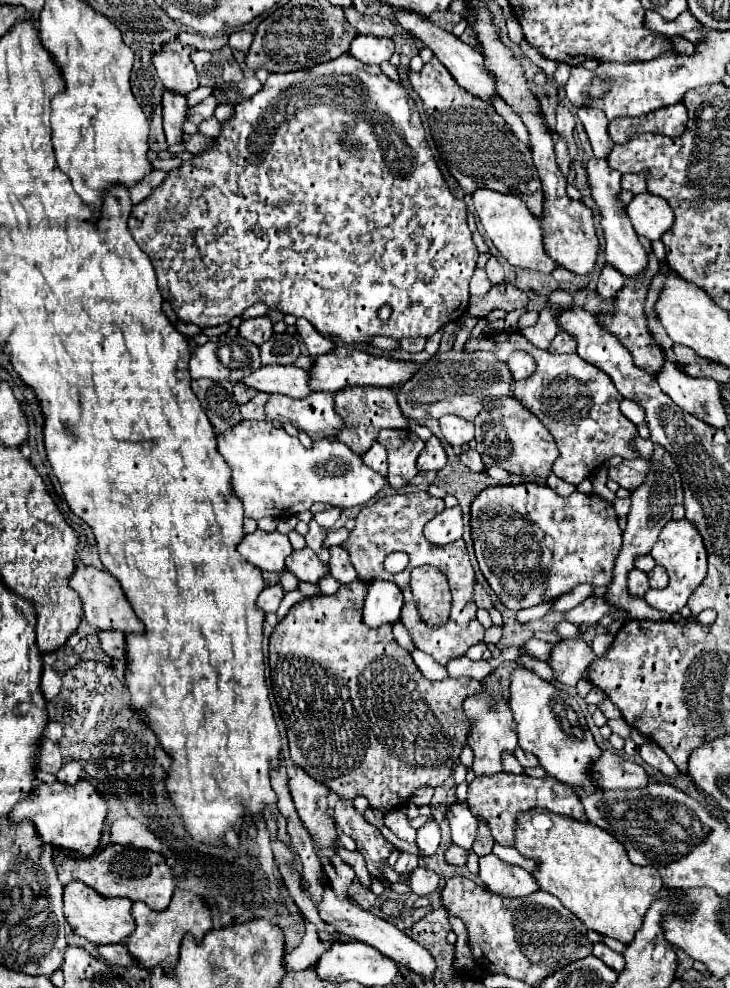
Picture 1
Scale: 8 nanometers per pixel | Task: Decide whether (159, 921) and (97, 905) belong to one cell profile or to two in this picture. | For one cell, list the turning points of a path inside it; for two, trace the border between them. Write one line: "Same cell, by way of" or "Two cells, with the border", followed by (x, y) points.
Two cells, with the border (125, 944), (127, 942), (127, 939), (134, 933), (135, 930), (135, 918), (132, 916), (131, 913), (133, 901)

